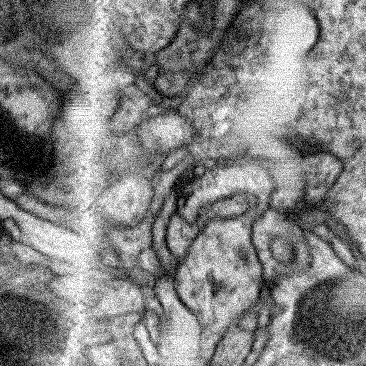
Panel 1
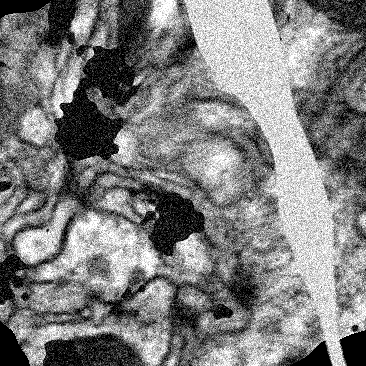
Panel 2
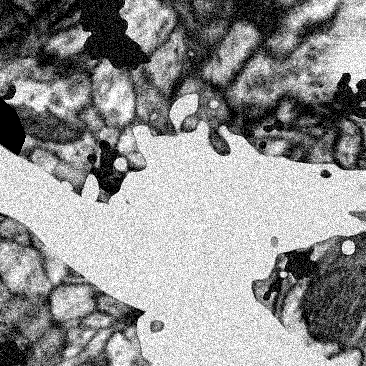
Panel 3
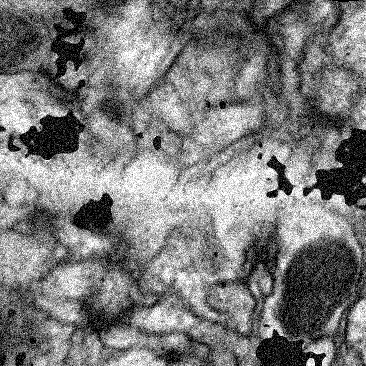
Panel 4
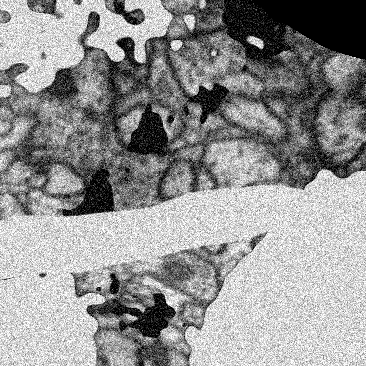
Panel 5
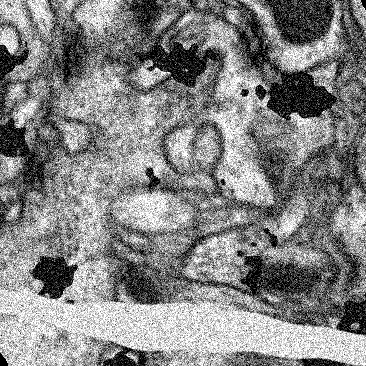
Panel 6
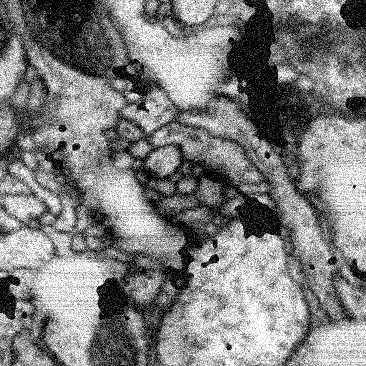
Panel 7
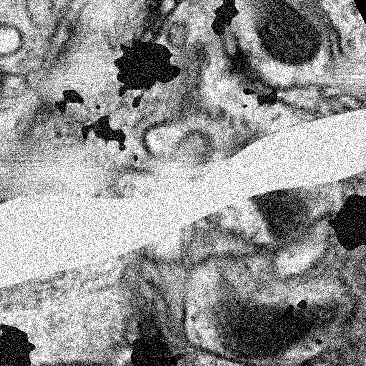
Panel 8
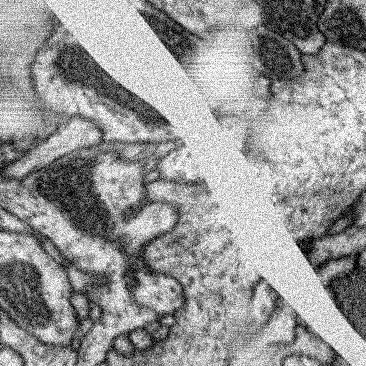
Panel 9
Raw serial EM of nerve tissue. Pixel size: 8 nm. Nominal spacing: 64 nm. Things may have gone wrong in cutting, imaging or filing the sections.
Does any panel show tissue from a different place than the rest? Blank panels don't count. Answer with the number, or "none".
7

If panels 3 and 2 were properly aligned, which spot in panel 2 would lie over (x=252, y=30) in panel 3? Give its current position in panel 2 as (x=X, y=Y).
(x=358, y=191)

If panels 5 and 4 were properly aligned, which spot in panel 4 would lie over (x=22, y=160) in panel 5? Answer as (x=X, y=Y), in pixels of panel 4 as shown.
(x=30, y=235)

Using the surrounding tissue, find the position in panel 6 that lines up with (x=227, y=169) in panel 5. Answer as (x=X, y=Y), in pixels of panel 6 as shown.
(x=238, y=166)

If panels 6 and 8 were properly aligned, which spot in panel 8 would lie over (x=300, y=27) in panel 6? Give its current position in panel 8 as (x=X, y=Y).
(x=285, y=47)

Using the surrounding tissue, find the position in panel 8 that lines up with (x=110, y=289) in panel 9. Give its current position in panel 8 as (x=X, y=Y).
(x=197, y=41)

